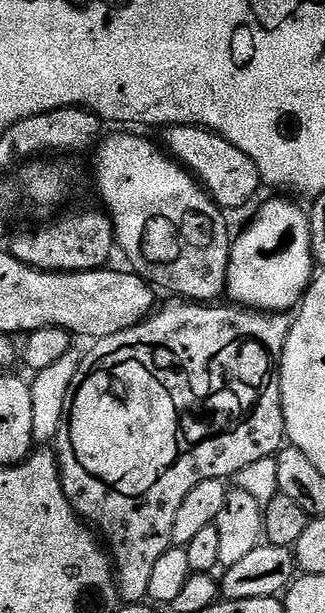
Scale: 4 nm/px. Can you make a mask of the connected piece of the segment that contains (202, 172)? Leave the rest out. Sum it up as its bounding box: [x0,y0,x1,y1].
[164,124,261,208]

